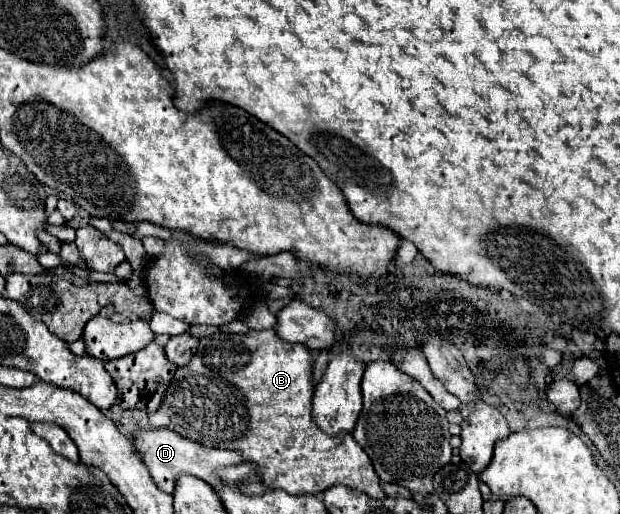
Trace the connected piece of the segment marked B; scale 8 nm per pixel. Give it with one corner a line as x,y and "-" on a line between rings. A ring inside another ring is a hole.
250,330
246,334
214,334
200,338
196,356
176,370
166,388
162,406
148,416
152,428
170,428
192,442
238,450
242,456
260,466
262,484
268,488
280,488
294,496
322,494
334,484
360,490
370,498
384,498
380,478
376,476
370,458
352,438
342,432
338,436
324,434
312,420
312,380
310,380
310,350
300,344
282,342
274,330

